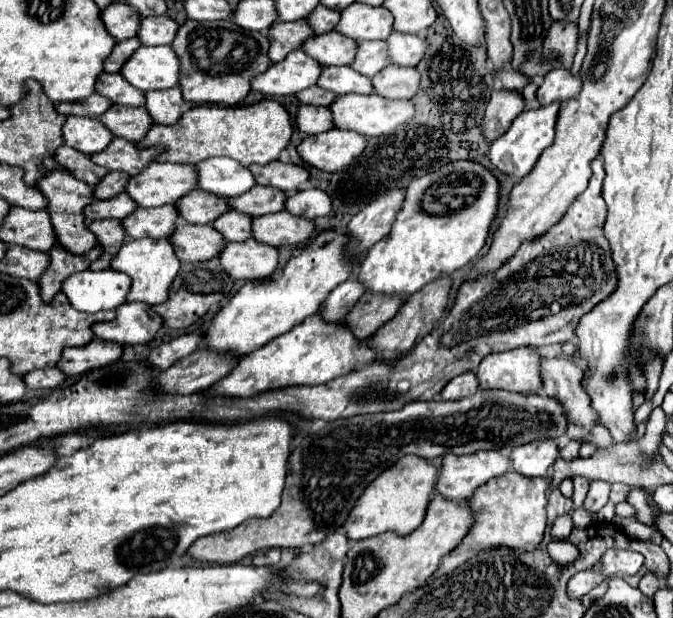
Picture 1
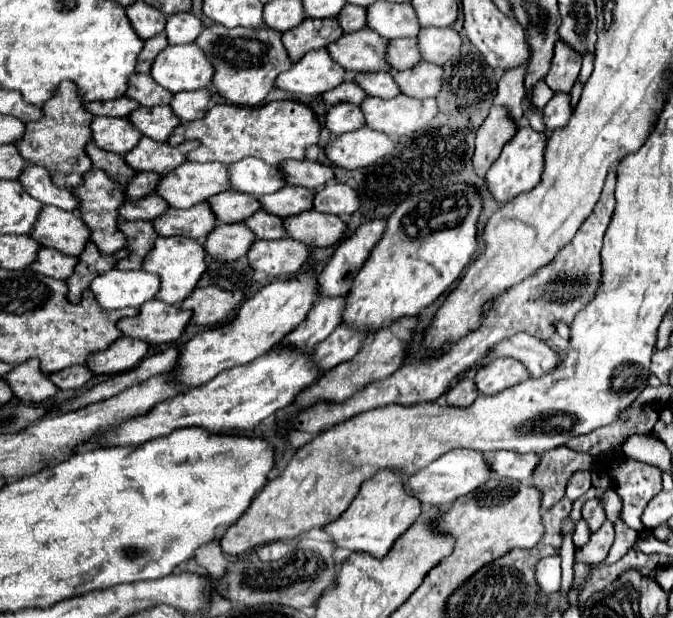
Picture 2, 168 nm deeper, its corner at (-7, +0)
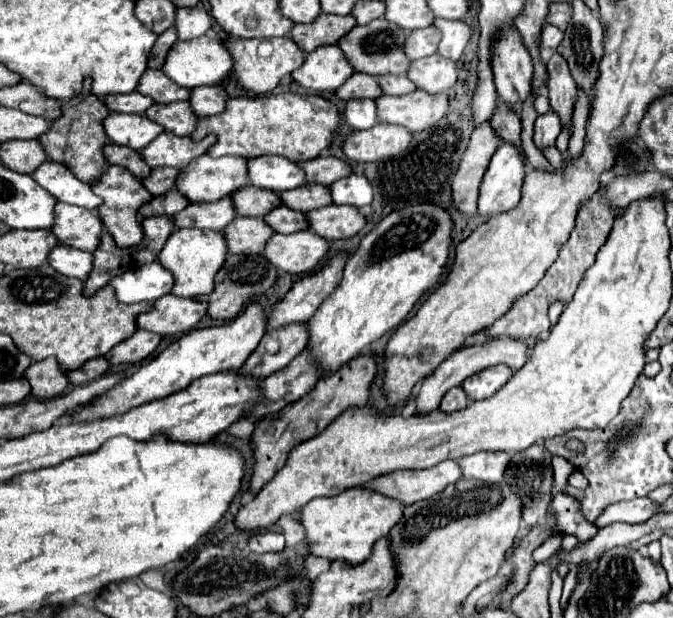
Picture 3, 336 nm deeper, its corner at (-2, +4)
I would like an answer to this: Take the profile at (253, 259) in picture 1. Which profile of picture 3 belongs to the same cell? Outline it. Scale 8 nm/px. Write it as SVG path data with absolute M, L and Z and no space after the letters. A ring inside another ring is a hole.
M311 230L295 234L273 234L267 240L263 256L275 268L289 274L303 274L315 270L329 252L329 242Z

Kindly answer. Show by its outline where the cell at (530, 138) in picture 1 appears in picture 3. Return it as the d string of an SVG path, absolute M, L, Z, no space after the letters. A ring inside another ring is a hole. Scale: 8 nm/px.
M501 144L493 154L479 190L479 214L495 216L511 210L521 200L521 186L527 174L525 156L517 146Z

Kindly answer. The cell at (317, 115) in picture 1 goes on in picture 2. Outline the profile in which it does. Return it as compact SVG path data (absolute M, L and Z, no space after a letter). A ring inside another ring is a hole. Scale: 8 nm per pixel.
M348 102L336 104L328 108L326 126L332 134L338 134L338 136L346 132L354 132L364 126L364 112L356 104L348 104Z

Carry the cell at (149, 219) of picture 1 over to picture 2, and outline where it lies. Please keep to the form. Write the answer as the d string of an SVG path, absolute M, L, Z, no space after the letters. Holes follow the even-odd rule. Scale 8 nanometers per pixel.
M200 202L200 206L192 206L192 210L170 208L154 222L160 236L190 236L196 240L204 240L216 228L216 216L208 202Z

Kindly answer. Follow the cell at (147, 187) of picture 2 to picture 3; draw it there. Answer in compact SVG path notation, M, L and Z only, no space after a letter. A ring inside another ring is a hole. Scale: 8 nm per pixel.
M153 168L151 174L141 182L151 196L161 196L175 186L177 174L179 174L177 168Z

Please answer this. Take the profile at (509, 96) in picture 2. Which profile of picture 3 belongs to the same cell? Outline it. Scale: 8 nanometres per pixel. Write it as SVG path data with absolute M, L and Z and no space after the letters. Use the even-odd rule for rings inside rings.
M497 106L495 108L495 114L491 116L491 126L495 130L495 134L505 140L505 142L511 142L515 146L521 148L521 140L519 140L519 134L521 134L521 120L519 116L515 114L515 110L507 110Z

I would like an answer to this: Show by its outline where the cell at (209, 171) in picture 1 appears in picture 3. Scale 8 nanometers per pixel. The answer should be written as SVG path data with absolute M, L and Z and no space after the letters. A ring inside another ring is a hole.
M261 156L247 160L247 180L253 186L283 192L305 184L305 174L295 162L287 158Z

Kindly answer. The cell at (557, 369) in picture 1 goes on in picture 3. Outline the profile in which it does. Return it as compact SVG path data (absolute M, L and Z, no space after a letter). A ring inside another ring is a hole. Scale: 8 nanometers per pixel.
M507 336L505 338L493 338L489 342L475 344L475 346L465 346L463 350L457 350L445 362L441 362L441 366L437 366L437 370L431 376L427 376L423 380L423 384L419 388L419 394L417 394L417 414L427 414L427 412L439 408L439 402L441 402L443 394L449 388L463 384L463 380L469 378L471 374L475 374L475 372L479 372L487 366L495 366L495 364L507 364L513 370L519 370L523 364L527 364L527 358L529 358L529 346L523 340L507 338Z

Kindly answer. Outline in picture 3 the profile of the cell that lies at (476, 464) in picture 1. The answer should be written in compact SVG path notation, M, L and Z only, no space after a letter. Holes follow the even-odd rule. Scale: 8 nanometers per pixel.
M447 460L427 470L399 470L393 474L379 476L369 484L369 488L389 498L397 498L403 504L413 504L443 492L459 478L459 464L455 460Z

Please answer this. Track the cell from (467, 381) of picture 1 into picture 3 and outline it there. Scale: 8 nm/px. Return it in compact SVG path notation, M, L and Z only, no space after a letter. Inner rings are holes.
M455 386L455 388L451 388L451 390L443 396L439 408L441 408L443 412L455 412L455 410L465 408L467 404L469 404L469 398L467 398L465 390L463 390L461 386Z

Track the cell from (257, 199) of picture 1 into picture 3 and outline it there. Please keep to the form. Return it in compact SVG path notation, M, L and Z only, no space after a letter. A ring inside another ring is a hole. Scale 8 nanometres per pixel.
M303 184L295 190L287 190L279 194L279 198L283 198L285 206L289 206L291 210L299 210L299 212L317 210L317 208L331 204L331 194L327 186L321 186L321 184Z

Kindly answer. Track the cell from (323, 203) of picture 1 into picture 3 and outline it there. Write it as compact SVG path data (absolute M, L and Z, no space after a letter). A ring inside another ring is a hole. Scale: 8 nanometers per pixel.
M349 174L349 178L341 178L333 182L329 190L331 190L333 204L337 206L347 204L347 206L361 208L361 206L369 206L373 200L371 184L367 182L365 176L359 176L359 174Z

